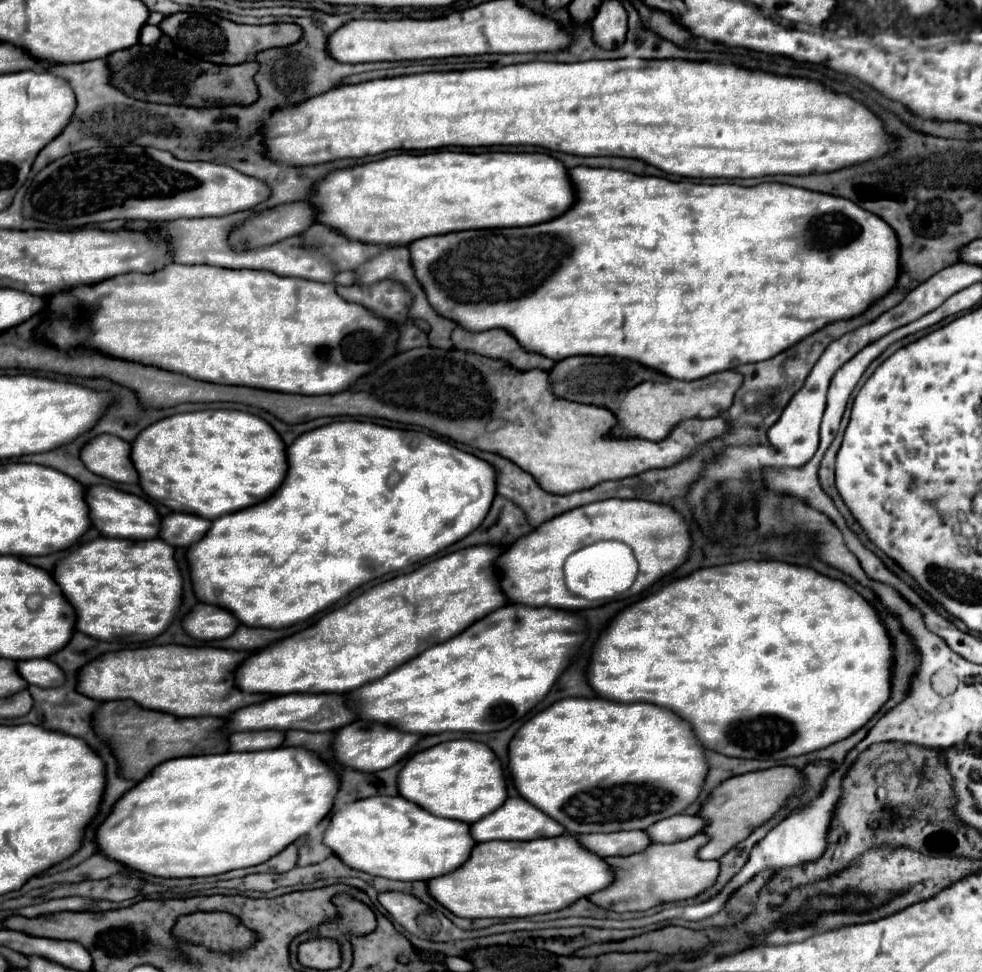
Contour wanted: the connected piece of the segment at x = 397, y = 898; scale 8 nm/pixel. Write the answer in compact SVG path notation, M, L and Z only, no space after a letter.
M379 892L379 904L411 934L417 936L417 898L405 892Z

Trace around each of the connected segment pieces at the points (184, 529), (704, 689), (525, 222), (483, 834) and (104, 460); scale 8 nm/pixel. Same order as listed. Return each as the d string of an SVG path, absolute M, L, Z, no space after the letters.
M169 514L165 516L165 528L161 530L161 540L165 540L167 544L179 548L187 548L195 542L199 542L205 532L209 530L211 520L205 520L201 516L193 516L193 514Z
M743 560L725 566L701 568L685 578L677 578L665 584L659 592L645 596L643 600L621 610L601 638L595 644L591 666L589 666L589 684L591 688L607 700L615 702L651 702L669 710L675 710L691 726L701 744L709 750L721 752L735 758L757 758L757 760L785 760L791 756L809 754L821 748L827 748L835 742L841 742L863 728L889 700L891 696L891 676L895 666L893 640L875 610L857 590L853 590L843 580L823 576L807 566L795 566L775 560Z
M427 152L427 154L395 154L387 156L377 162L369 162L363 166L347 168L347 170L335 170L327 178L323 178L317 184L317 192L313 196L313 204L321 204L321 224L327 224L331 228L337 228L339 232L347 234L351 240L369 240L373 244L409 244L417 238L423 238L421 234L449 234L457 230L481 230L481 228L517 228L517 226L533 226L541 222L549 222L569 210L573 206L575 188L569 178L569 170L561 160L549 156L549 154L539 154L539 152L483 152L483 154L471 154L471 152Z
M509 798L497 812L481 818L473 828L473 840L535 840L551 838L565 832L561 824L545 816L539 808L529 804L525 798Z
M101 434L83 446L81 460L97 476L103 476L113 482L137 484L139 474L131 462L129 452L131 452L129 442L117 436Z

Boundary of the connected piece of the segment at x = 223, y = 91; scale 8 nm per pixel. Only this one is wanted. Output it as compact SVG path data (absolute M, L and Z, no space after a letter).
M167 36L153 46L135 44L131 48L113 52L107 56L111 72L111 84L123 90L127 96L157 102L157 104L185 104L185 106L217 106L217 104L253 104L257 100L257 86L253 74L257 62L243 62L237 66L219 66L205 60L197 60L183 50L171 46Z

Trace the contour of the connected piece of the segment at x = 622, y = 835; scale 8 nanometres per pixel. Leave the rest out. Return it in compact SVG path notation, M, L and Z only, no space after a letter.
M613 832L613 834L593 834L593 836L575 836L587 850L607 858L607 856L629 856L643 852L651 846L647 832Z

